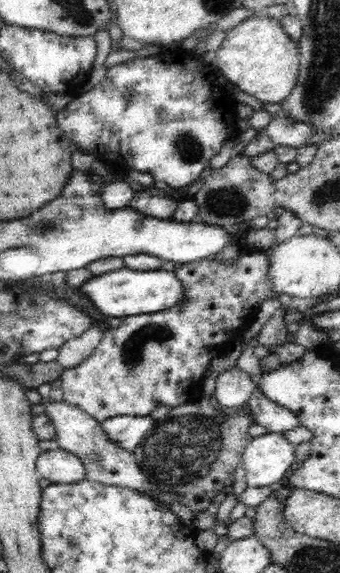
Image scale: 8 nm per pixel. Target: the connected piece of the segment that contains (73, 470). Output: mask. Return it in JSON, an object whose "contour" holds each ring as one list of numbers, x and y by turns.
{"contour":[[56,447,52,451,42,452,38,456,36,467,40,478,49,480,51,484,78,483,86,480,86,465,82,459,78,455,64,451,64,449,59,447]]}

